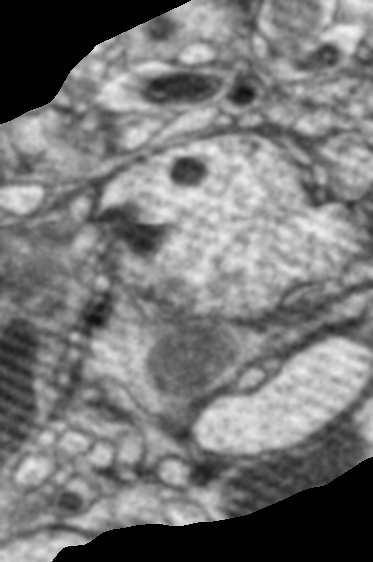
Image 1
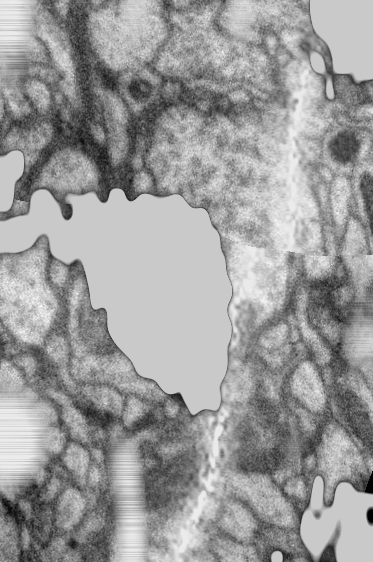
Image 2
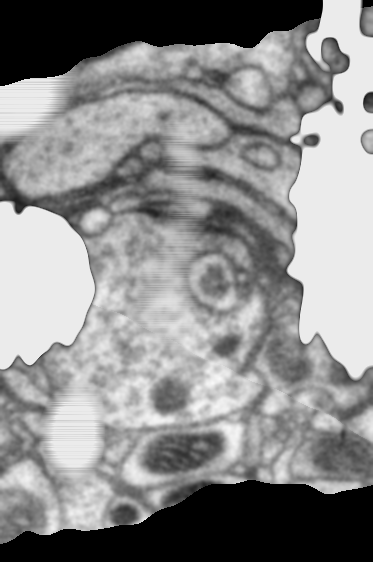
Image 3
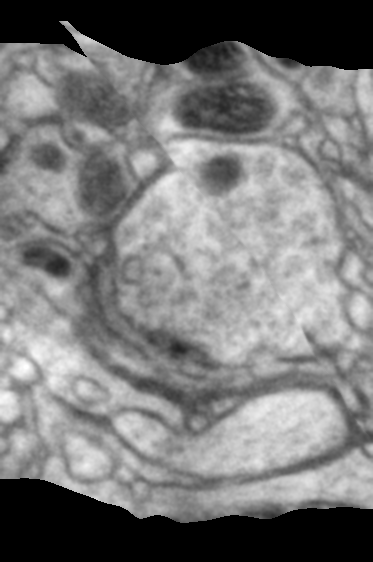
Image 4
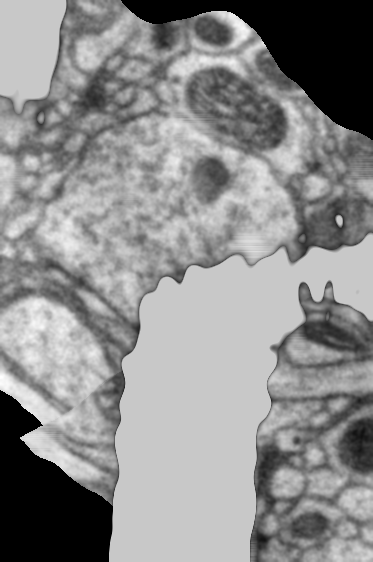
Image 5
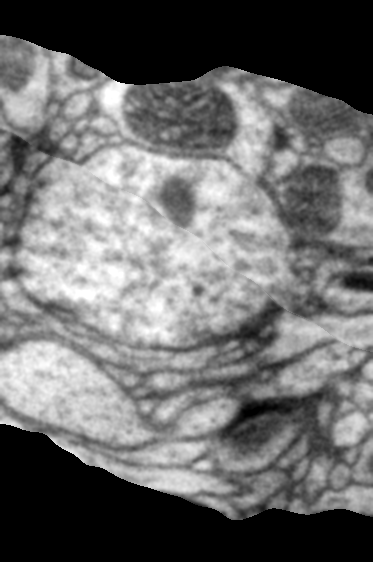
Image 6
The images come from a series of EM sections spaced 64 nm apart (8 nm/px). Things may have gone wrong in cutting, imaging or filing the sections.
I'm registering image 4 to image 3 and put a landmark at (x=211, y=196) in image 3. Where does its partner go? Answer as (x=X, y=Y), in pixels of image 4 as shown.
(x=145, y=361)

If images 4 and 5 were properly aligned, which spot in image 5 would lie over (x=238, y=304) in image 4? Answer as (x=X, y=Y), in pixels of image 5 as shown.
(x=157, y=265)

